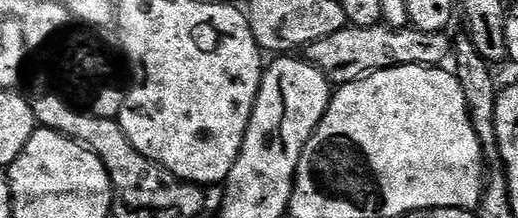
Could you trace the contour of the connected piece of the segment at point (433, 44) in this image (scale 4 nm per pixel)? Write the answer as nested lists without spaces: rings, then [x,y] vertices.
[[[380,23],[373,27],[357,27],[351,25],[346,29],[337,31],[333,35],[329,35],[326,39],[317,39],[317,43],[308,45],[305,50],[306,60],[321,70],[326,75],[332,86],[348,85],[354,81],[359,81],[363,77],[369,76],[382,69],[392,69],[393,67],[401,67],[402,65],[430,65],[439,67],[444,64],[443,60],[450,58],[453,53],[452,38],[447,38],[446,32],[442,33],[426,33],[414,27],[405,29],[389,29],[386,25]]]

